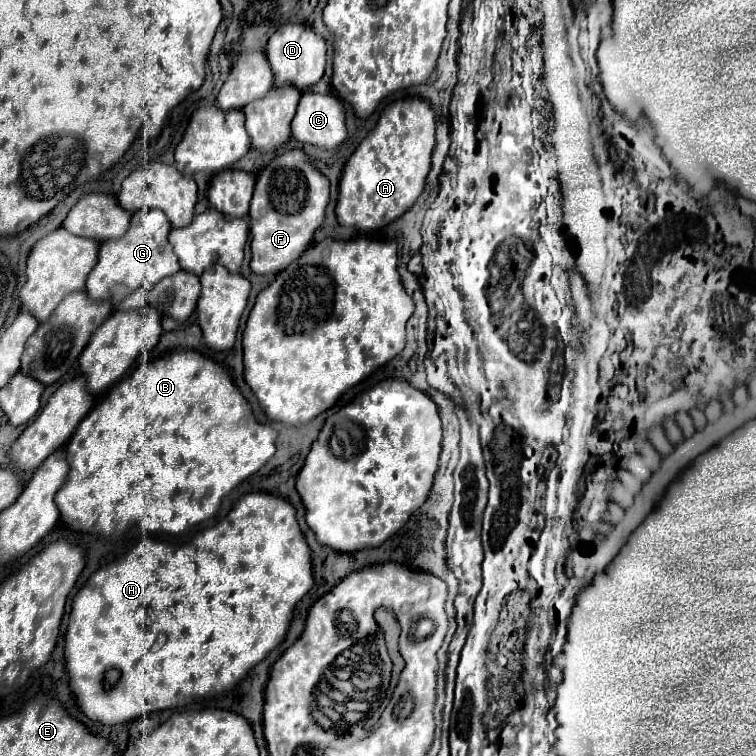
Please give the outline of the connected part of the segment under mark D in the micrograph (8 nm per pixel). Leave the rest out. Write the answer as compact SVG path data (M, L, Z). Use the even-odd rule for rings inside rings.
M283 24L269 38L265 54L275 74L275 86L293 84L299 90L307 90L313 84L317 84L323 76L327 62L327 40L315 34L315 30L309 24Z

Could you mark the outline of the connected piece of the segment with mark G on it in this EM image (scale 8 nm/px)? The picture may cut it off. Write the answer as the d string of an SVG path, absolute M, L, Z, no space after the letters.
M139 210L131 218L129 230L117 238L117 240L107 240L99 248L99 262L91 270L87 278L87 294L91 300L107 300L111 304L123 302L133 290L145 288L151 290L159 280L165 276L171 276L181 270L179 260L173 252L173 246L169 244L169 218L161 210Z

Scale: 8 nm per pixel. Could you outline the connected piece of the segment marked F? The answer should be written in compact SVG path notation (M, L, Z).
M287 150L273 158L259 174L255 182L255 194L249 208L251 220L251 270L255 274L277 274L297 260L313 240L313 232L325 220L325 208L329 204L329 180L319 172L313 158L305 150Z

